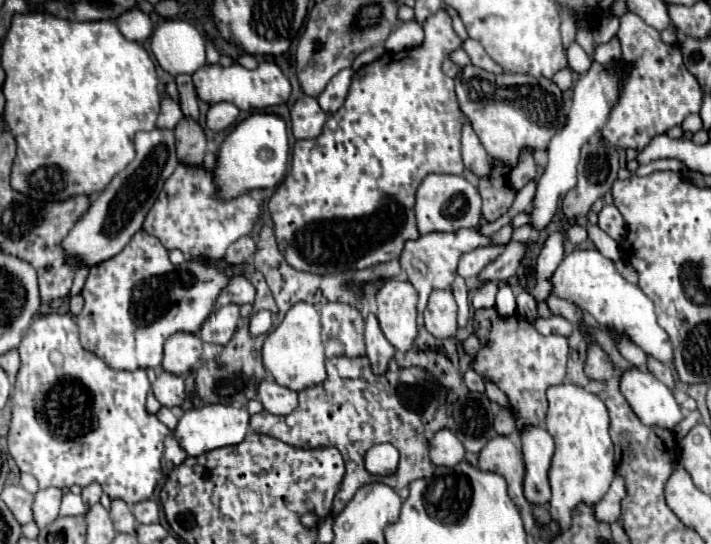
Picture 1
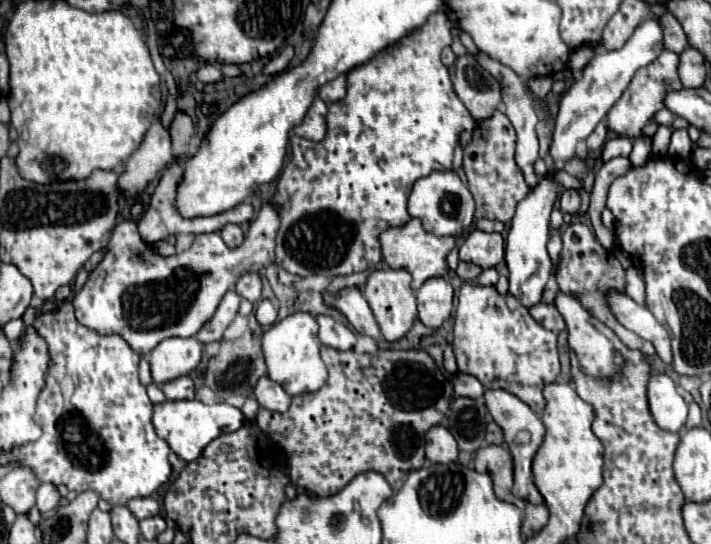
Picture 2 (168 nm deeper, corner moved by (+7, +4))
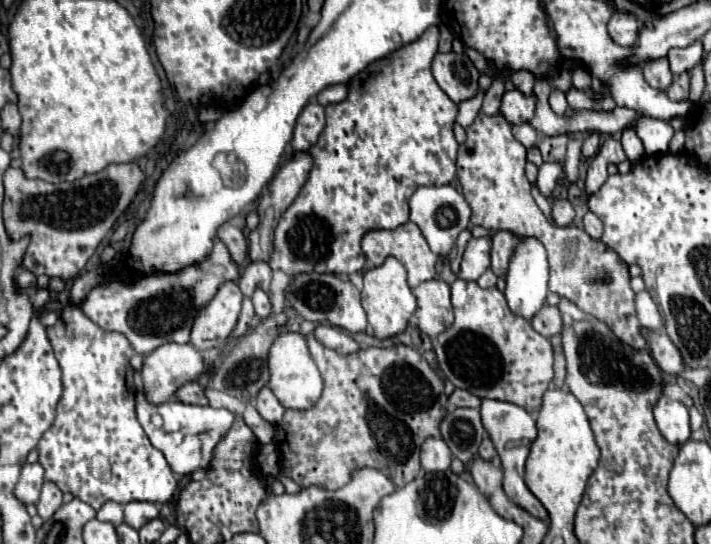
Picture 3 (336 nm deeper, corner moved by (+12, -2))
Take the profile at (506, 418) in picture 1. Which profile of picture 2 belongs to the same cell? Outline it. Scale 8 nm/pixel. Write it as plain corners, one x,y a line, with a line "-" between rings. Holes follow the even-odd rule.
489,422
485,440
487,440
489,444
503,444
503,430
501,430
501,428
499,428
495,422

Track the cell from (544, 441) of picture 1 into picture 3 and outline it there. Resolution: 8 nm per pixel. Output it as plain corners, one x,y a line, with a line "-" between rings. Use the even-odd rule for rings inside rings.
482,400
482,424
486,428
486,432
492,438
492,444
502,460
502,470
504,470
504,492
506,496
518,504
520,508
524,508
528,514
532,514
534,518
540,520
548,520
548,512
542,506
542,502
528,490
528,486
524,484
524,462
528,458
530,452
530,444
536,438
536,422
532,420
532,416
510,402
500,402
500,400

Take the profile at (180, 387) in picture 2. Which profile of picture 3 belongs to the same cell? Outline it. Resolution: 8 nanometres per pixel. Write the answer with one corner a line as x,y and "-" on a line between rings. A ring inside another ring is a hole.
188,382
184,384
178,392
176,392
176,398
184,404
208,404
208,398
204,396
204,388
198,384
198,382

